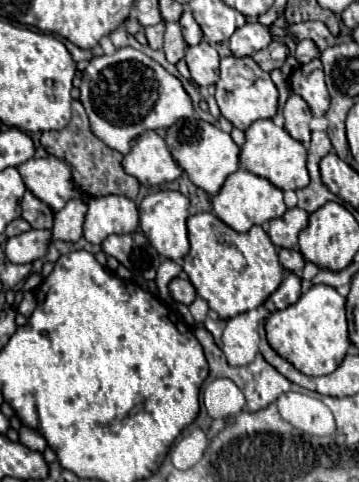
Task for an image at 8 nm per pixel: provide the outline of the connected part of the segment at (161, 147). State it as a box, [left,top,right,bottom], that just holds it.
[121,130,181,186]

